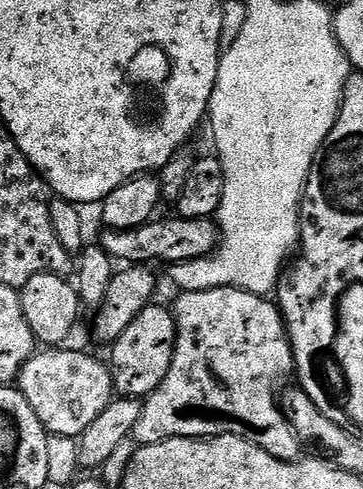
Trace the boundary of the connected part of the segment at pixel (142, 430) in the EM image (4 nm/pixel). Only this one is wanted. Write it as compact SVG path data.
M222 288L211 289L210 291L194 291L193 293L181 292L179 296L176 305L174 304L176 314L176 354L170 363L170 371L166 375L166 379L162 379L160 386L143 402L144 410L140 416L140 421L134 423L131 439L136 442L137 446L142 446L162 443L166 439L174 439L175 437L245 437L250 443L262 447L262 451L274 455L274 459L279 461L301 460L302 453L300 453L300 449L302 450L302 443L297 439L296 433L285 419L278 400L278 394L285 384L283 381L288 376L291 378L294 373L292 342L288 340L288 326L285 325L284 317L280 314L279 304L267 296L242 291L241 289Z

